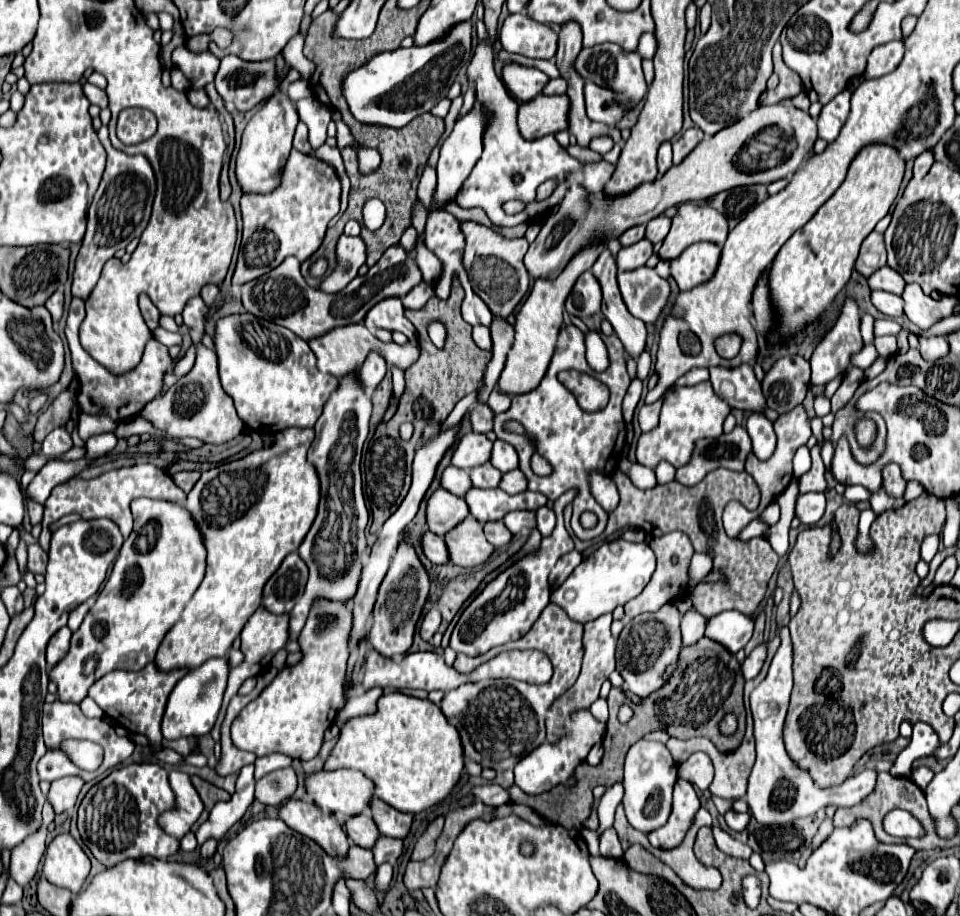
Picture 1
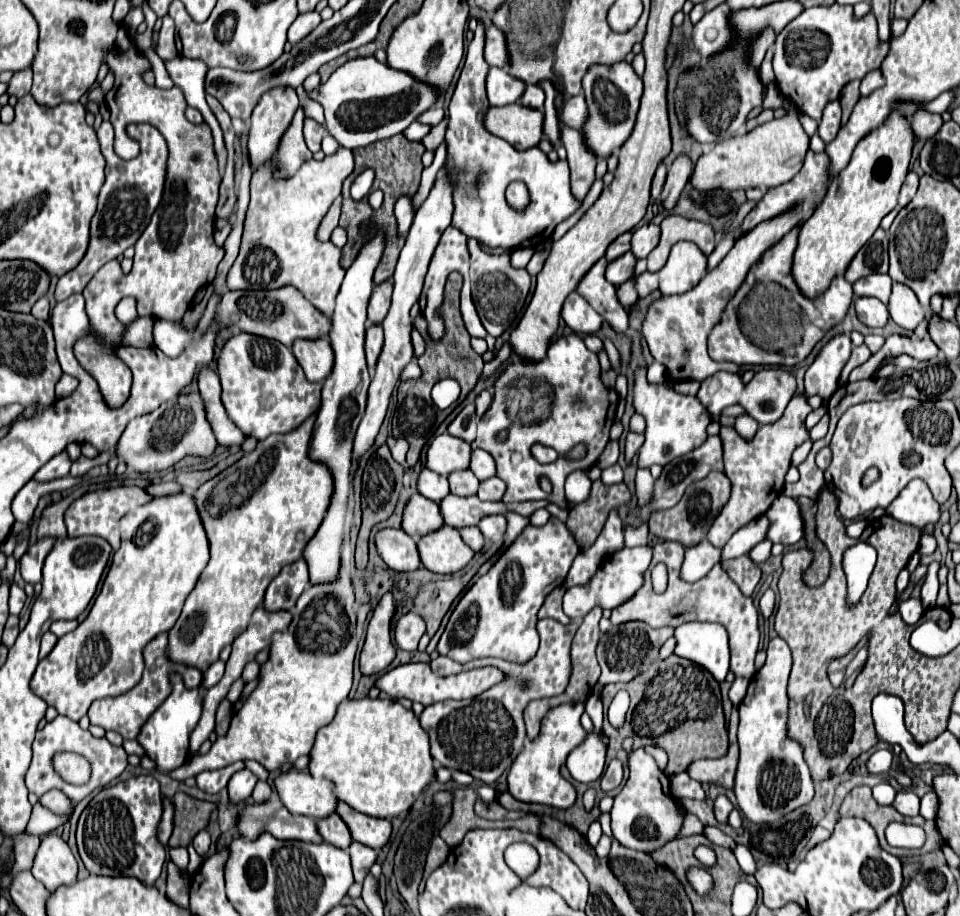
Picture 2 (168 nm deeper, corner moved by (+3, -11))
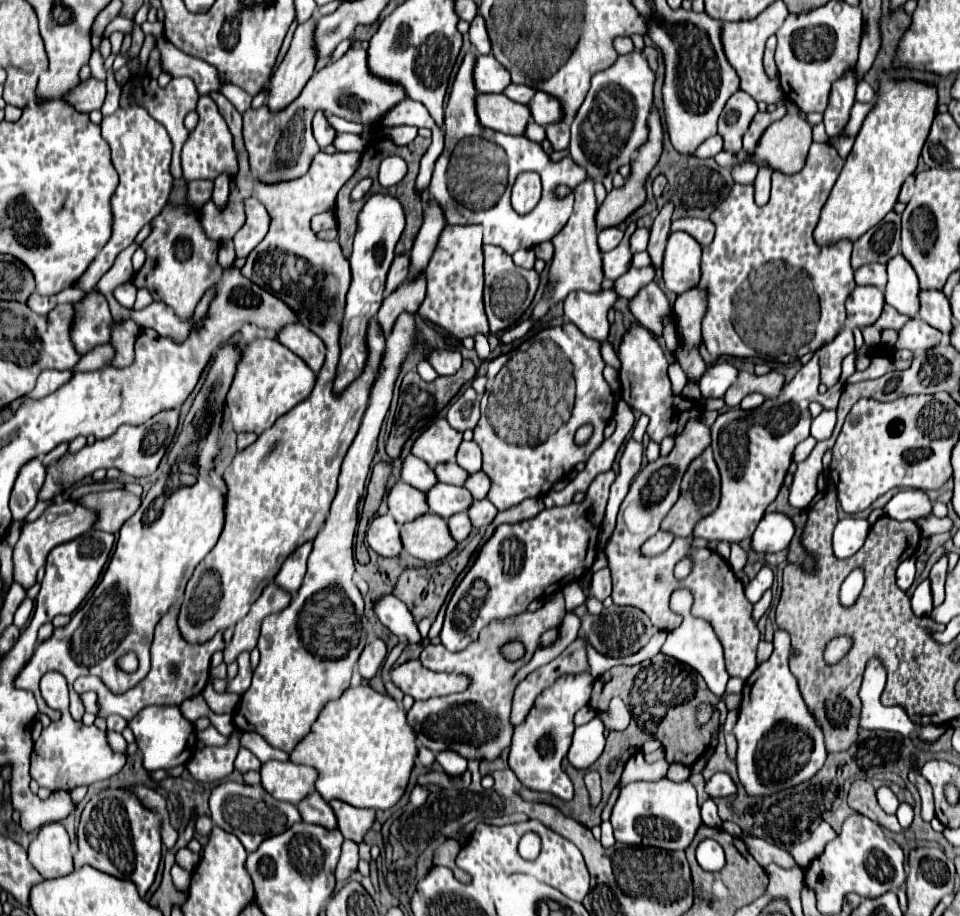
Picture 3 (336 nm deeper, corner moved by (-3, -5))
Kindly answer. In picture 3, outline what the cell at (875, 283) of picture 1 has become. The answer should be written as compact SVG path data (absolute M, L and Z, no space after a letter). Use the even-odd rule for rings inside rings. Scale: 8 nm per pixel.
M865 264L855 270L855 282L861 286L877 286L885 290L885 266L883 264Z

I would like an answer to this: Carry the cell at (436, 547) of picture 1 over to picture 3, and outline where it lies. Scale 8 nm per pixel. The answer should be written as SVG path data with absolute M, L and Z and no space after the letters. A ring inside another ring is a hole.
M389 514L375 516L369 522L367 542L381 556L397 556L403 550L399 540L399 526L393 522L393 518L389 518Z

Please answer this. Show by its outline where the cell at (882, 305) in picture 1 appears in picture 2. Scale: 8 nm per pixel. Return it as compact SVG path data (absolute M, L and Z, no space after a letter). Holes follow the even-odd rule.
M857 298L855 310L857 318L869 328L883 328L889 320L889 308L875 298Z

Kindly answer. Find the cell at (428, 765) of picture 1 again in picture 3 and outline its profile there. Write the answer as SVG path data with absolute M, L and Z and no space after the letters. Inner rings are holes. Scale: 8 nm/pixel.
M371 686L347 688L337 700L327 702L317 720L313 722L309 734L289 752L289 760L295 764L305 764L317 770L315 790L327 802L337 798L355 808L373 808L387 810L399 802L409 782L409 774L413 768L413 760L417 756L417 744L413 728L405 722L405 710L397 706L397 702L387 696L375 692Z

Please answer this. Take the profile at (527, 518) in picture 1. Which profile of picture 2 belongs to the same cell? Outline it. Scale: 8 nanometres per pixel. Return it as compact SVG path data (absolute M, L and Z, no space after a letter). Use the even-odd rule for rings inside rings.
M485 516L479 522L479 530L483 532L483 536L487 540L487 548L485 548L483 556L487 556L487 560L489 560L497 552L499 542L503 542L503 536L507 532L507 520L505 520L505 516Z

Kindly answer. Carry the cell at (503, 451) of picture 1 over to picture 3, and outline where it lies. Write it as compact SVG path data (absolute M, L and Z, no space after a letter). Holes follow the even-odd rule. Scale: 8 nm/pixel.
M473 440L459 444L455 460L469 474L473 474L475 470L481 470L481 450L479 450L479 446Z

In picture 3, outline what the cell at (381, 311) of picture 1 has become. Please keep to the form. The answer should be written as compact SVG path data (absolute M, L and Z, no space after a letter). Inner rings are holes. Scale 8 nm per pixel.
M399 254L395 256L393 264L391 264L391 270L389 270L389 276L387 276L387 286L385 286L385 296L389 296L401 282L407 280L409 276L409 254Z

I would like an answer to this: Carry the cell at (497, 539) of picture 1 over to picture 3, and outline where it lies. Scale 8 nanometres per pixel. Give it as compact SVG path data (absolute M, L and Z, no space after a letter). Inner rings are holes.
M465 512L453 514L453 516L447 520L447 524L449 524L449 532L451 532L451 536L453 536L457 542L463 542L463 540L469 536L469 532L471 532L469 516L467 516Z

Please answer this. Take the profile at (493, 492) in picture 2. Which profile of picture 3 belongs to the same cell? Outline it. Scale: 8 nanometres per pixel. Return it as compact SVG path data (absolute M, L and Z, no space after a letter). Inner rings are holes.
M479 470L479 472L475 472L475 474L469 474L463 486L471 492L471 496L473 496L475 500L481 500L481 498L485 498L485 494L489 492L489 478L485 478L485 472Z

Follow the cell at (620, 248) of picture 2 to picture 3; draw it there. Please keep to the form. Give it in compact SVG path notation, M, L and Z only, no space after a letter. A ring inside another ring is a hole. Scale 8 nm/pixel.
M613 226L613 228L607 228L607 230L599 230L597 244L599 244L601 252L607 252L607 250L613 250L621 240L623 240L623 232Z

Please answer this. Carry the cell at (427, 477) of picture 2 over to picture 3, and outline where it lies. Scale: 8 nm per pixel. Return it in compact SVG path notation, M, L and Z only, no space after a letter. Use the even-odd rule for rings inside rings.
M409 454L405 460L403 460L403 466L401 466L401 480L411 484L413 488L425 492L429 488L433 488L437 484L437 476L435 472L429 468L429 464L421 462L417 456Z

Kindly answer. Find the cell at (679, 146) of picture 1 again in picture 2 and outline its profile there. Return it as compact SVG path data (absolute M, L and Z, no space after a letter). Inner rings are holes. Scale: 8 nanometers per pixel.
M679 154L675 158L675 162L669 166L669 172L667 172L667 182L663 186L663 192L661 192L661 200L663 200L663 206L667 210L671 210L683 190L683 186L687 184L689 176L691 176L691 170L693 170L693 162L689 160L687 154Z

